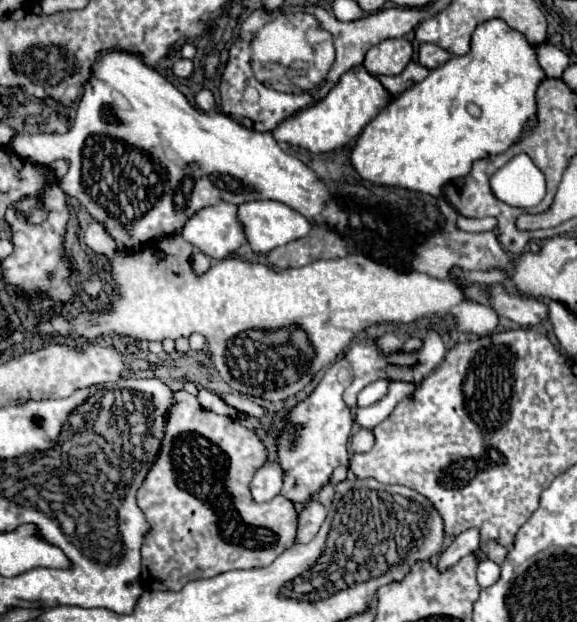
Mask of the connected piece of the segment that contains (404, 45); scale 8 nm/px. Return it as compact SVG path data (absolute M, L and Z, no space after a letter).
M392 38L392 40L382 40L374 48L366 52L364 68L372 76L380 74L398 74L404 70L404 66L412 60L412 44L406 38Z

